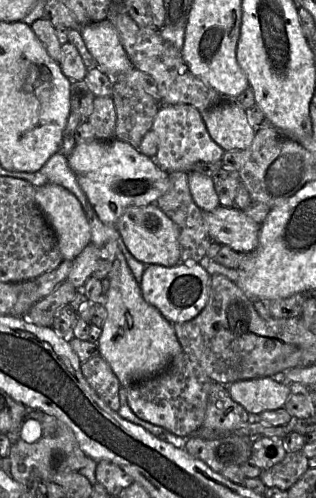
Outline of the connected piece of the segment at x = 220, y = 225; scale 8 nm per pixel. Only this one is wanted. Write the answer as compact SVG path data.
M219 205L213 211L203 211L203 217L211 239L237 253L256 251L260 225L243 210Z

